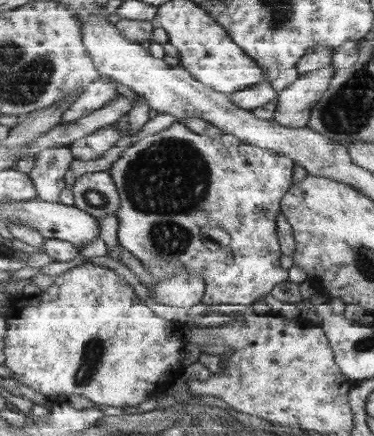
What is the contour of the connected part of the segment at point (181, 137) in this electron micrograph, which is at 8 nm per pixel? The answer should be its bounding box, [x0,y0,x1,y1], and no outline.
[108,121,296,307]

